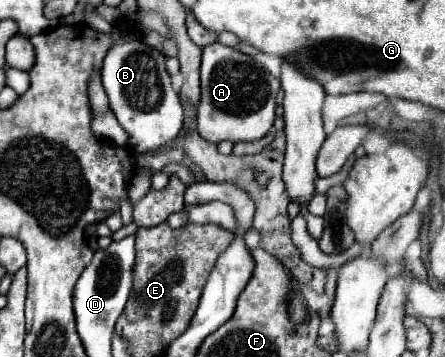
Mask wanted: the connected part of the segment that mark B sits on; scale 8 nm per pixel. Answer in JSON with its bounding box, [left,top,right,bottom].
[101,41,183,153]

